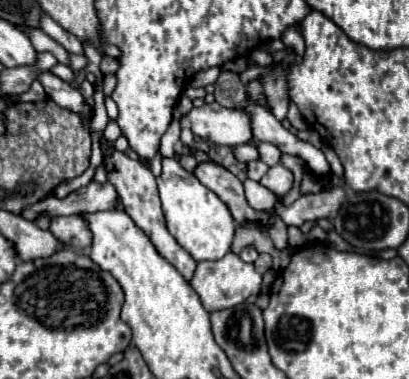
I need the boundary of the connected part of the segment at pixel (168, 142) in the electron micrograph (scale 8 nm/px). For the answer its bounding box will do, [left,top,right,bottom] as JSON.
[159,129,181,157]

